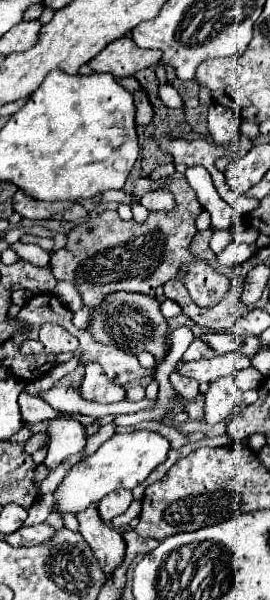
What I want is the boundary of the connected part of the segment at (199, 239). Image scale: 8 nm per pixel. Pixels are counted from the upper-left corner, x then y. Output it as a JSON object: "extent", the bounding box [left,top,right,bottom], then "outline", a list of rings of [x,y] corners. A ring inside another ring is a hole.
{"extent":[190,231,222,271],"outline":[[[198,231],[198,233],[196,233],[196,237],[194,237],[194,241],[192,241],[192,247],[190,247],[190,249],[194,251],[194,255],[202,257],[202,260],[208,259],[208,261],[210,261],[210,265],[212,265],[216,271],[222,271],[222,265],[218,265],[216,255],[214,255],[214,253],[212,253],[212,249],[208,247],[210,237],[212,237],[212,231]]]}

